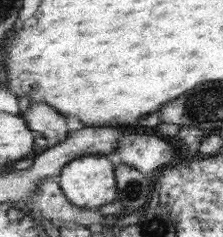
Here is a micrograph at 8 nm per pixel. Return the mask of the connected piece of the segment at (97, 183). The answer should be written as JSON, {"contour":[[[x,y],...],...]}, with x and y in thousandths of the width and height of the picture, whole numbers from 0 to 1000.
{"contour":[[[404,650],[309,684],[269,730],[265,781],[300,840],[386,886],[439,890],[511,852],[538,819],[520,751],[520,675],[475,650]]]}

